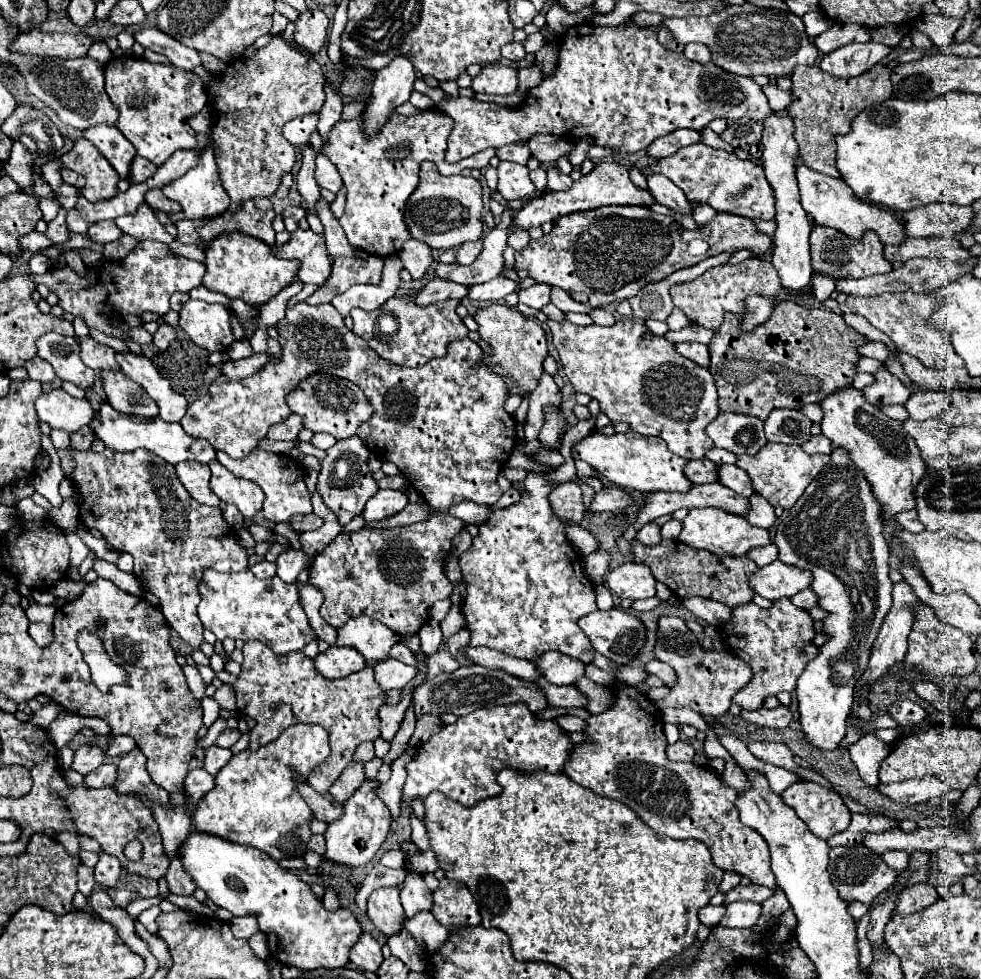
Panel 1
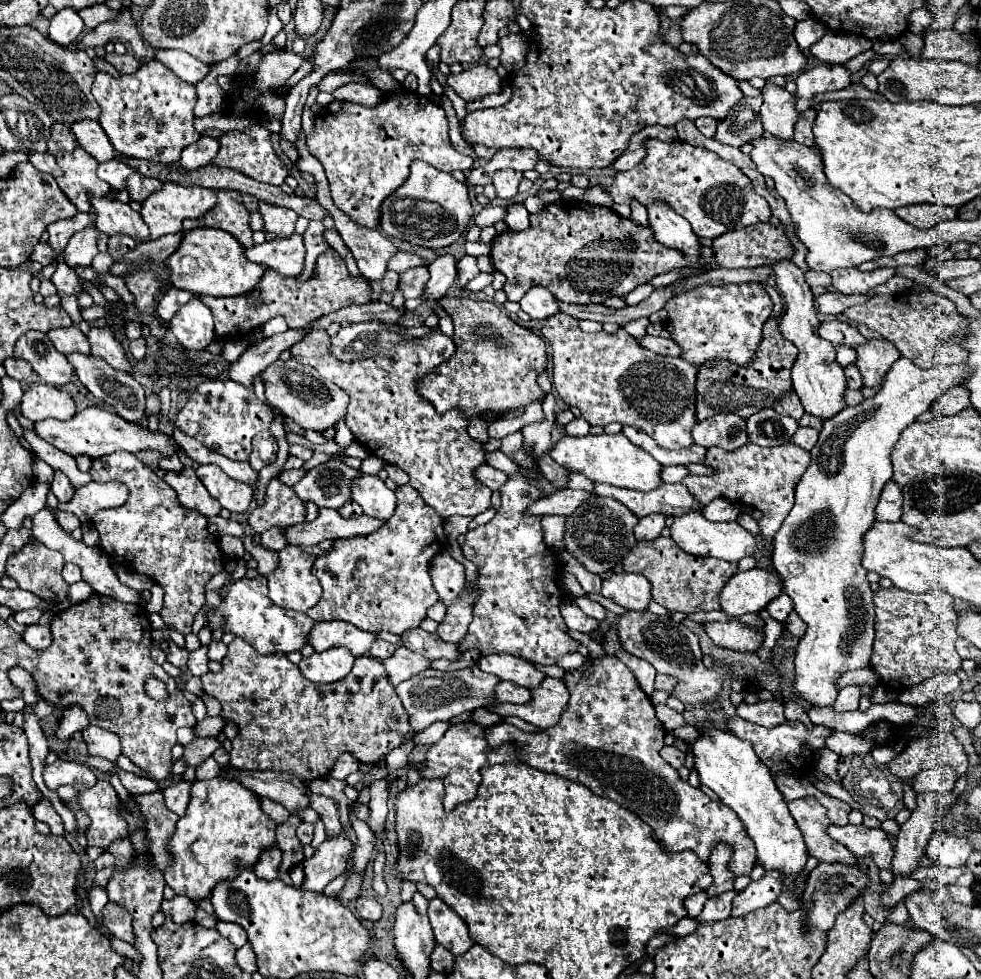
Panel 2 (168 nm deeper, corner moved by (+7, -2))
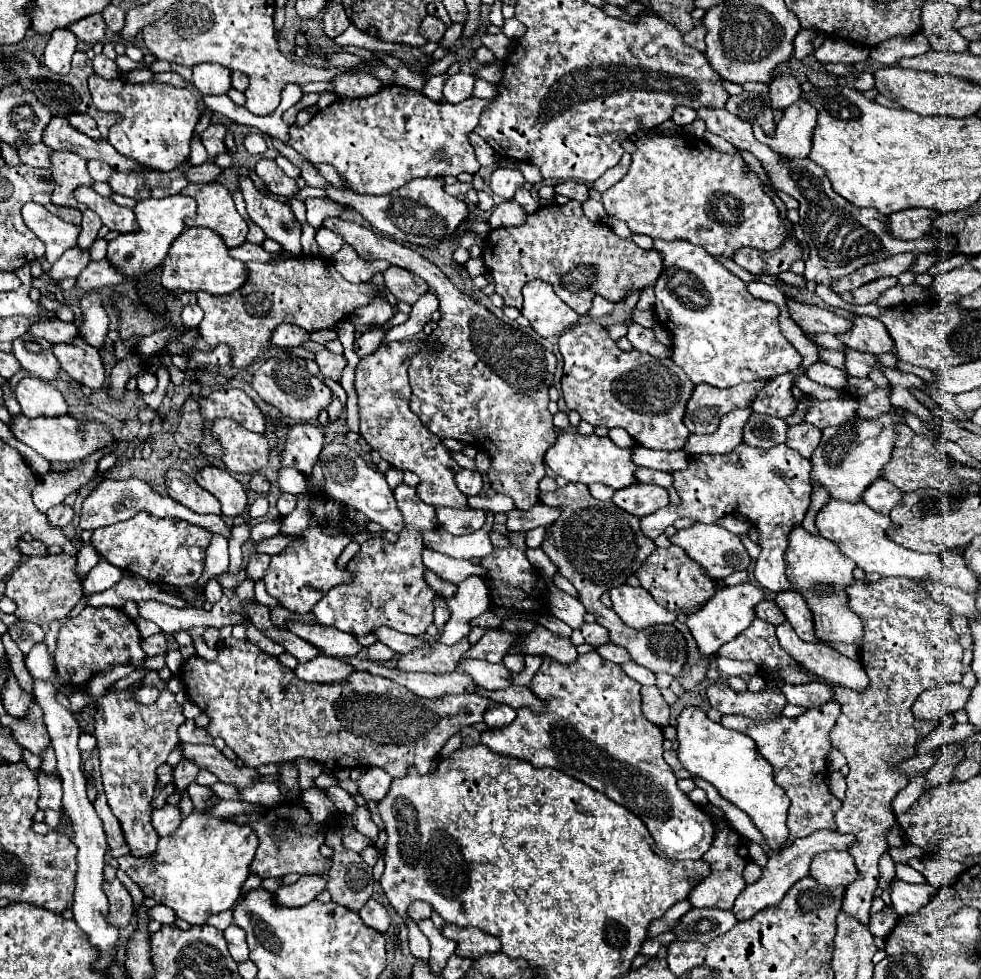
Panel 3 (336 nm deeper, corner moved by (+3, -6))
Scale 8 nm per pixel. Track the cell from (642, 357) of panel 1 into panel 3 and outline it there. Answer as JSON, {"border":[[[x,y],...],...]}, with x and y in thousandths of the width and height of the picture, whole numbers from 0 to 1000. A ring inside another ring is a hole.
{"border":[[[607,328],[578,336],[570,344],[570,359],[576,369],[574,387],[572,387],[574,408],[582,420],[588,420],[592,424],[594,430],[607,436],[615,434],[619,438],[633,436],[647,448],[647,453],[660,459],[678,459],[678,461],[696,459],[702,446],[702,440],[696,434],[696,422],[708,393],[702,391],[700,383],[684,367],[670,367],[666,363],[647,356],[633,359],[629,350],[621,344],[619,336]]]}

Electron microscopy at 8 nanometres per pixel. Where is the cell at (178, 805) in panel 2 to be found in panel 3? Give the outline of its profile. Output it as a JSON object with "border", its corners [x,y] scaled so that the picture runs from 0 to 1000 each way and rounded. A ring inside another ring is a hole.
{"border":[[[168,822],[168,824],[164,824],[164,826],[158,826],[156,832],[154,832],[154,841],[156,841],[156,847],[160,849],[162,855],[172,853],[172,851],[178,849],[180,843],[185,841],[182,826],[176,824],[176,822]]]}

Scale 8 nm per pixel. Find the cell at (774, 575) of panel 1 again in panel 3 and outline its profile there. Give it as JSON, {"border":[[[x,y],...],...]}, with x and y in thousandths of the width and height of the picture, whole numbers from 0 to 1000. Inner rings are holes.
{"border":[[[768,596],[737,600],[733,606],[729,606],[723,612],[723,616],[719,616],[713,624],[700,628],[700,632],[698,632],[698,638],[702,640],[702,645],[710,657],[710,663],[719,669],[733,665],[733,661],[737,657],[745,655],[747,651],[751,651],[757,642],[761,642],[766,638],[766,634],[770,632],[770,618],[774,614],[778,614],[778,606]]]}

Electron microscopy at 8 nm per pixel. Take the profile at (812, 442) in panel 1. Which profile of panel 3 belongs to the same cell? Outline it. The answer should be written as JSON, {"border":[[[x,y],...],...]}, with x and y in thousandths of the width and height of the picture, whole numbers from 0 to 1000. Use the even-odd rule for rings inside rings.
{"border":[[[814,432],[814,434],[804,436],[800,455],[806,459],[812,459],[819,467],[827,469],[835,450],[837,450],[837,440],[833,436],[825,434],[825,432]]]}

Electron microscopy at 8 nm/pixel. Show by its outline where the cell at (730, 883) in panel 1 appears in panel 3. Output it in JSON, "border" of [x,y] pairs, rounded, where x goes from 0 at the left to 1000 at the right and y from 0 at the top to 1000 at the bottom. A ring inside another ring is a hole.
{"border":[[[721,822],[715,824],[717,828],[721,828],[721,832],[725,832],[727,843],[729,843],[729,855],[725,861],[725,867],[717,873],[719,879],[725,882],[725,892],[723,896],[719,896],[704,912],[702,912],[702,922],[706,926],[727,926],[727,928],[745,928],[751,914],[759,908],[759,900],[757,900],[757,888],[761,884],[761,875],[759,875],[759,861],[757,857],[753,857],[753,851],[749,847],[745,847],[737,837],[733,837],[731,832],[727,832],[723,828]]]}

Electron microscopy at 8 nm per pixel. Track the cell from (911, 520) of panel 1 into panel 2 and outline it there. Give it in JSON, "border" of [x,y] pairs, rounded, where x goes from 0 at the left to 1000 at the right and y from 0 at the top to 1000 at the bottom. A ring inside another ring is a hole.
{"border":[[[906,491],[900,497],[900,504],[896,508],[894,514],[894,532],[904,532],[904,534],[912,534],[918,532],[918,522],[920,522],[920,508],[918,508],[918,499],[912,491]]]}

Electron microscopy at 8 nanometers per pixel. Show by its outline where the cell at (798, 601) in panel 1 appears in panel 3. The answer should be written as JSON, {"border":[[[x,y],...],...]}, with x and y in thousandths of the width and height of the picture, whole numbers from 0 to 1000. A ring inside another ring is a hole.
{"border":[[[776,614],[770,620],[770,630],[774,630],[776,634],[782,634],[786,638],[796,638],[800,634],[800,628],[796,626],[796,622],[792,622],[792,618],[788,614]]]}

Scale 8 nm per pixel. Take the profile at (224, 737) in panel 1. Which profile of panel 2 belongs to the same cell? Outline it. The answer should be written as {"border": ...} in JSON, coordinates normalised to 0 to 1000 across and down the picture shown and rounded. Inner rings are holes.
{"border":[[[201,753],[199,757],[195,757],[195,759],[189,763],[187,773],[189,773],[191,781],[201,783],[201,781],[207,779],[211,773],[215,773],[223,763],[225,763],[225,759],[223,759],[221,753]]]}

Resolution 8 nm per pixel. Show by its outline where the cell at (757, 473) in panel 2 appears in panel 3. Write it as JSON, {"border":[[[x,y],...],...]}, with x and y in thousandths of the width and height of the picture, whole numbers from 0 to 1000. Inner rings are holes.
{"border":[[[755,453],[743,465],[708,465],[696,481],[684,481],[686,497],[694,506],[692,516],[680,516],[653,530],[653,542],[662,551],[670,551],[682,536],[694,528],[713,534],[731,534],[737,526],[757,526],[774,538],[776,567],[770,575],[770,591],[784,604],[804,604],[808,598],[800,587],[798,563],[804,559],[806,538],[814,536],[827,514],[827,477],[825,469],[812,465],[802,455],[774,459]]]}

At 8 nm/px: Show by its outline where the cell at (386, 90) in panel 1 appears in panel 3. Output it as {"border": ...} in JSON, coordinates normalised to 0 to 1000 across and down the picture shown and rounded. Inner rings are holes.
{"border":[[[433,17],[431,21],[429,21],[429,36],[435,40],[435,42],[441,42],[441,44],[445,44],[445,42],[450,42],[450,38],[452,38],[452,34],[456,32],[456,28],[448,21],[448,19],[443,19],[443,17]]]}

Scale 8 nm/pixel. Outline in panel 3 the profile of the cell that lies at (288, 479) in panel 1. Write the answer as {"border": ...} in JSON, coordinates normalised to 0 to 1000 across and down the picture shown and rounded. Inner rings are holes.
{"border":[[[278,530],[278,532],[268,532],[268,534],[264,534],[264,536],[260,536],[260,538],[256,540],[256,551],[258,551],[258,553],[268,553],[268,551],[274,551],[274,549],[282,546],[284,538],[286,538],[286,532],[284,532],[284,530]]]}

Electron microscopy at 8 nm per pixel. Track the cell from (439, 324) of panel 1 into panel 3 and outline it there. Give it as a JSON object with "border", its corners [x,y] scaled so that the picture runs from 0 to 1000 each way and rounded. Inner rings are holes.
{"border":[[[329,356],[329,359],[325,359],[321,363],[321,371],[325,373],[325,379],[329,381],[329,385],[339,387],[339,389],[348,387],[348,381],[350,381],[350,377],[354,373],[350,363],[341,363],[341,361],[333,359],[333,356]]]}

